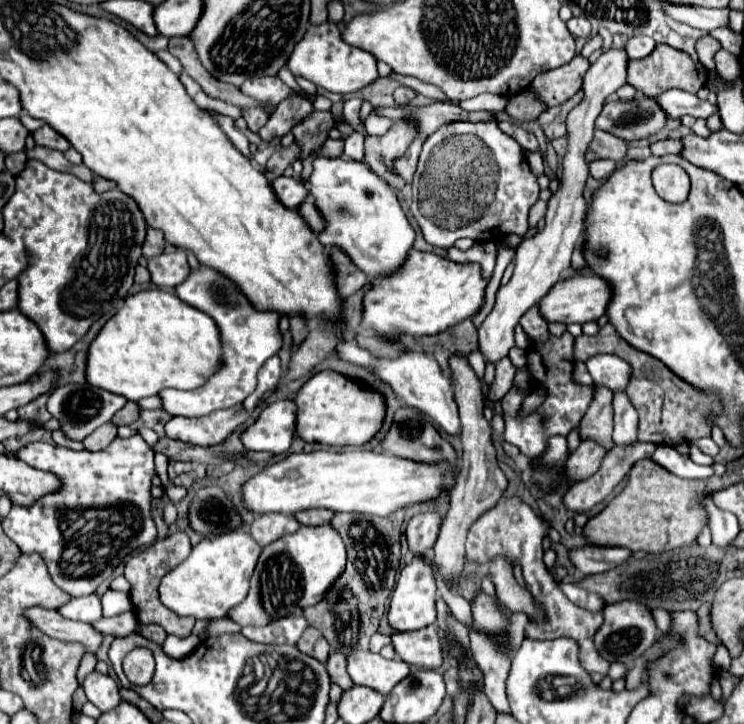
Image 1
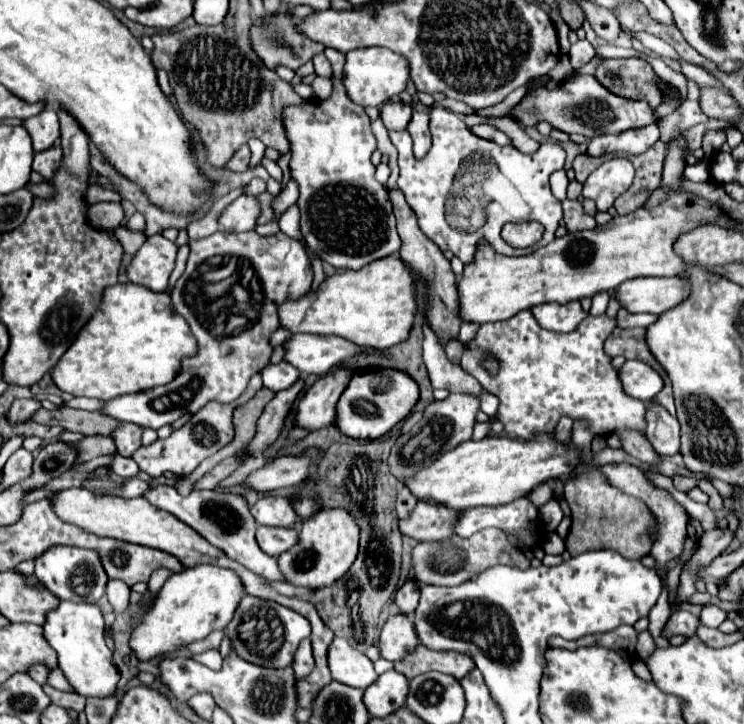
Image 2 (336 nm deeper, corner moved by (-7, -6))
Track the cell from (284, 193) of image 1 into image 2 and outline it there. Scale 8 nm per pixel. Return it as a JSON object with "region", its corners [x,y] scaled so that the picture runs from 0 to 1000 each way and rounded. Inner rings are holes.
{"region":[[[323,271],[296,296],[293,309],[298,320],[331,320],[344,315],[349,285],[341,271]]]}

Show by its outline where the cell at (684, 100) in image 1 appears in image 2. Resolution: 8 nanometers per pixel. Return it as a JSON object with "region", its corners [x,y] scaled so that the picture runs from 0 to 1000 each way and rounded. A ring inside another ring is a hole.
{"region":[[[766,105],[755,110],[747,122],[723,122],[715,130],[707,130],[694,146],[688,146],[688,166],[699,169],[707,177],[723,174],[726,169],[737,169],[742,177],[761,185],[782,185],[790,193],[806,185],[833,185],[847,177],[863,177],[882,169],[876,149],[866,141],[839,138],[823,127],[817,127],[798,105]]]}

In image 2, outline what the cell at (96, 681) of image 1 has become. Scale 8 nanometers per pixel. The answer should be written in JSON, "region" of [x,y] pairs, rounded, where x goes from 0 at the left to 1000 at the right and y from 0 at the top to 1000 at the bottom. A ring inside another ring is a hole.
{"region":[[[81,831],[62,848],[59,881],[78,903],[78,920],[97,950],[110,961],[151,961],[161,939],[151,901],[140,887],[140,854],[129,834]]]}

